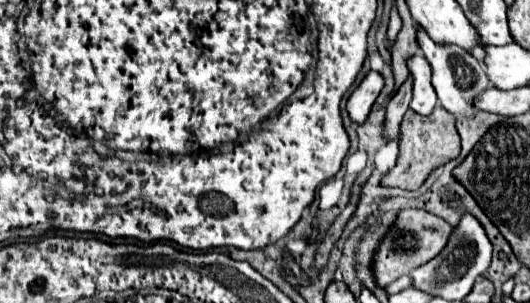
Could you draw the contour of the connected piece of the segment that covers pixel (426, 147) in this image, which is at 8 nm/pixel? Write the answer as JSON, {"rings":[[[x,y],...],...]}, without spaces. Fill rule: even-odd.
{"rings":[[[440,104],[428,116],[420,116],[412,110],[406,112],[402,120],[402,138],[400,138],[400,154],[396,166],[382,176],[382,186],[418,190],[432,170],[454,160],[460,154],[460,136],[454,124],[454,116],[444,110]]]}

